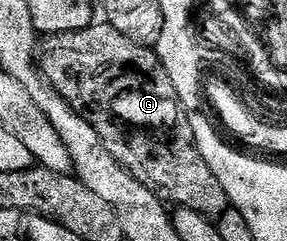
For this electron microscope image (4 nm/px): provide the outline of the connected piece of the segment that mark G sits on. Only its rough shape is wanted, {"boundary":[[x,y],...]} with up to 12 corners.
{"boundary":[[110,23],[36,66],[167,205],[228,210],[150,47]]}

